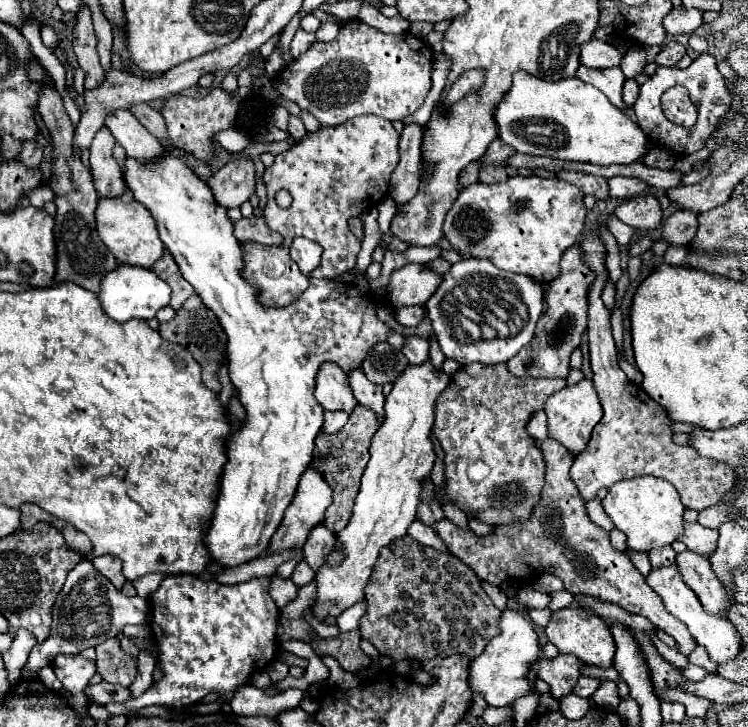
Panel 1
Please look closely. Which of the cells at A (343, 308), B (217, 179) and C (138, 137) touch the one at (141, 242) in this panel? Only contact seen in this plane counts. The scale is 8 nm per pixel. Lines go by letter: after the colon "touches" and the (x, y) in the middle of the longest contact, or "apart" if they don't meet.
A: touches (152, 218)
B: apart
C: apart

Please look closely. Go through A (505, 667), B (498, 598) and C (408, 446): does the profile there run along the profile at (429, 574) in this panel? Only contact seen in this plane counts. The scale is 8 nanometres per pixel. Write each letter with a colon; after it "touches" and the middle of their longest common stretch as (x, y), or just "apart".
A: touches (490, 640)
B: touches (490, 598)
C: touches (376, 559)

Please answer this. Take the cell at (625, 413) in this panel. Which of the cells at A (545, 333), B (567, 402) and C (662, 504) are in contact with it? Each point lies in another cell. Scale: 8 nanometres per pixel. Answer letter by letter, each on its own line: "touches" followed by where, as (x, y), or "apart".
A: touches (588, 285)
B: touches (600, 417)
C: touches (657, 477)

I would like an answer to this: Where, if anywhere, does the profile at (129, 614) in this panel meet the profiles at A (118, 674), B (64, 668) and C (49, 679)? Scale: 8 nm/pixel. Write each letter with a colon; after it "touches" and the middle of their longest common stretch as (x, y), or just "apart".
A: touches (106, 640)
B: touches (64, 653)
C: touches (44, 667)

